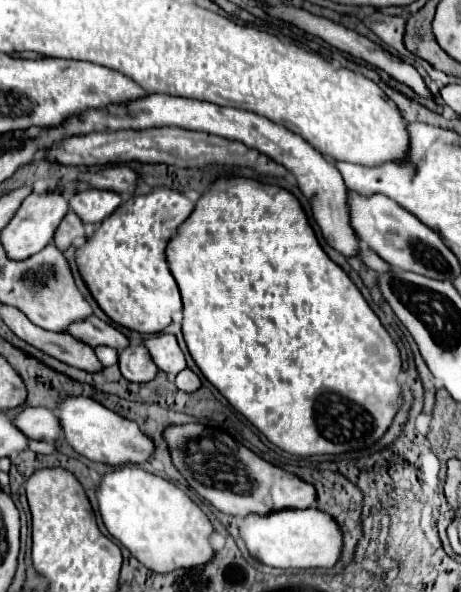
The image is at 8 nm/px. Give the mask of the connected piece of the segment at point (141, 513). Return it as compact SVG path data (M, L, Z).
M122 465L102 477L98 487L100 515L110 531L142 565L156 573L192 569L214 559L210 535L214 527L206 513L172 481L152 475L138 465Z

